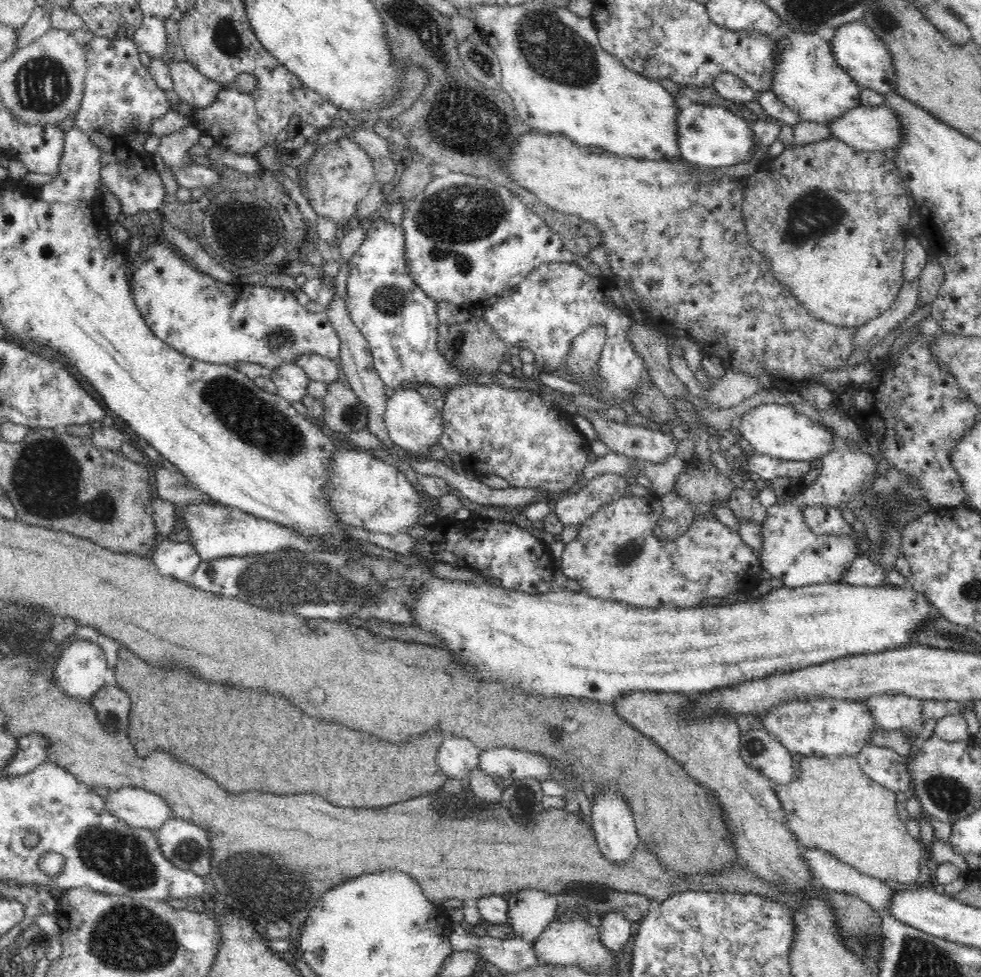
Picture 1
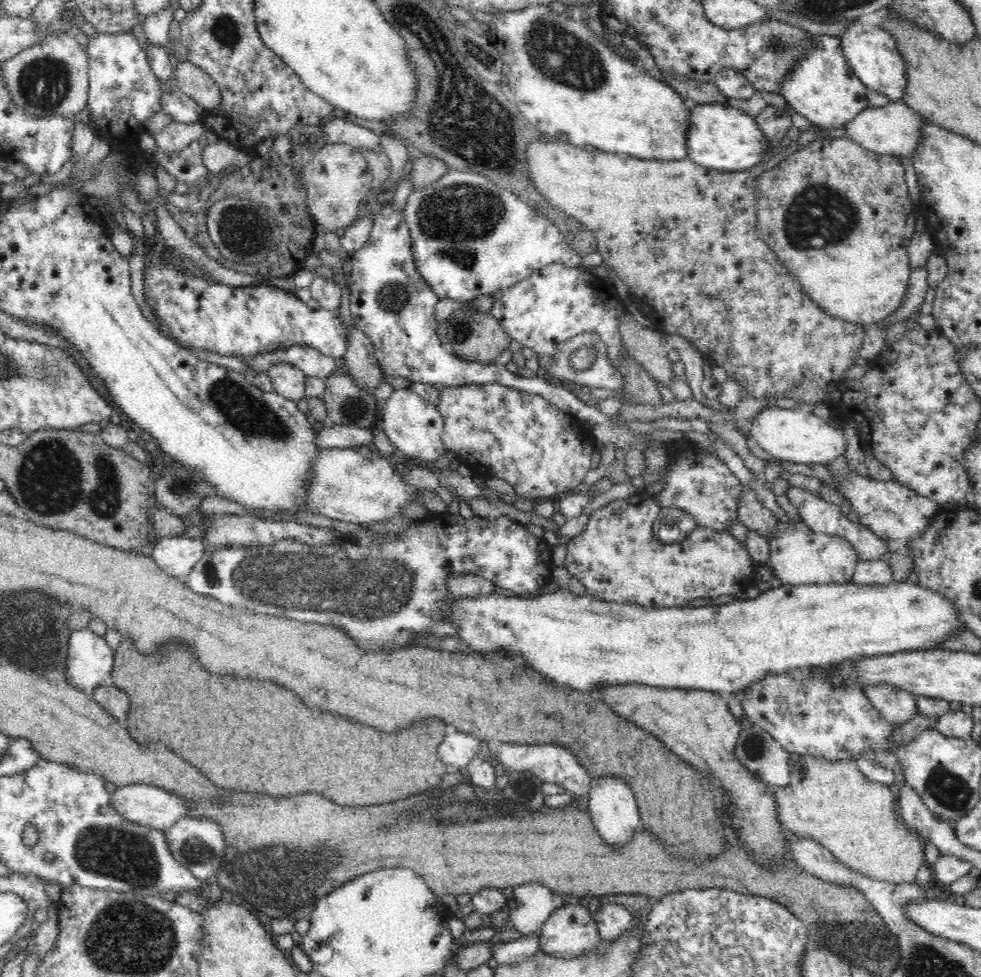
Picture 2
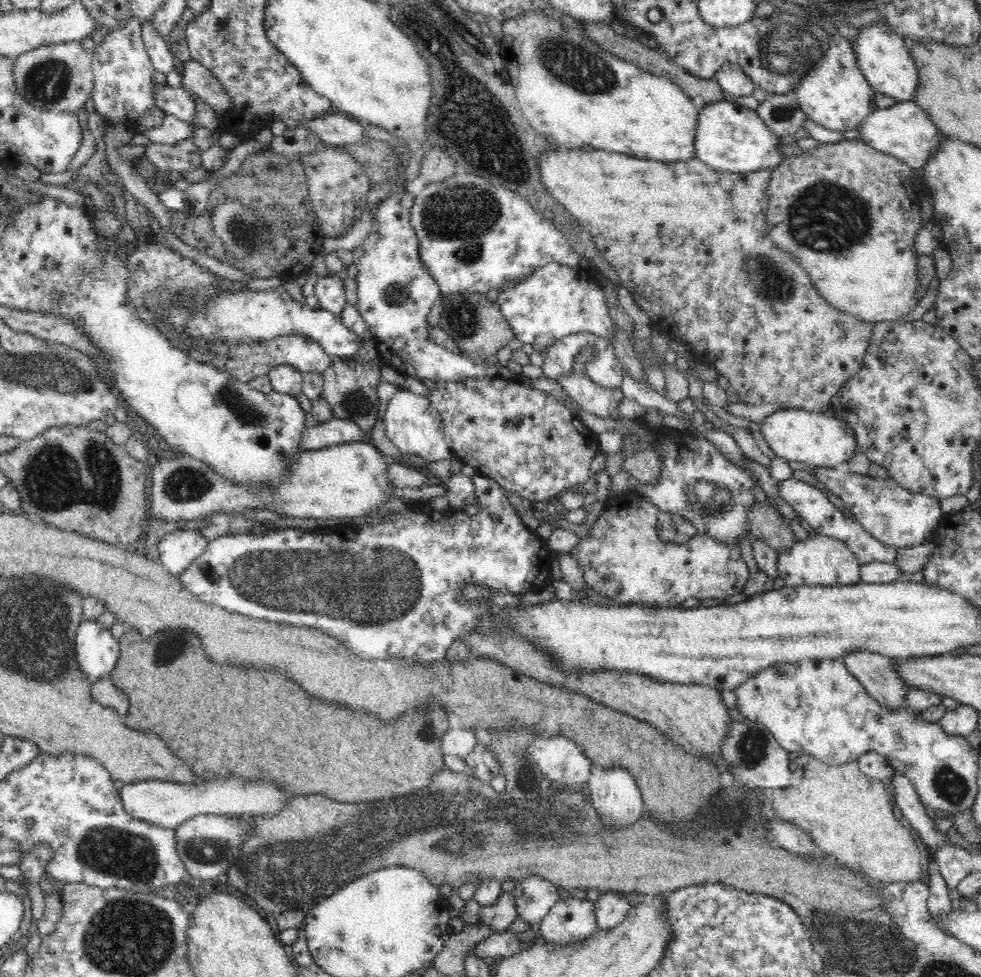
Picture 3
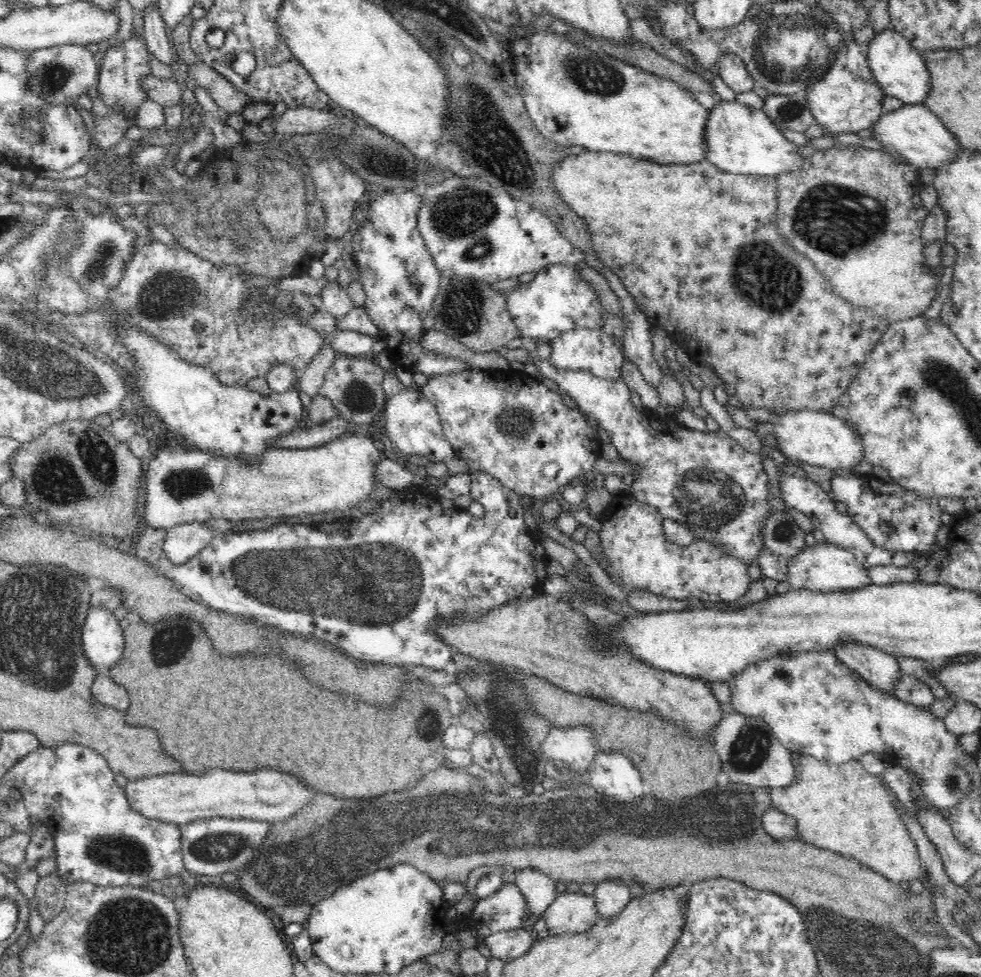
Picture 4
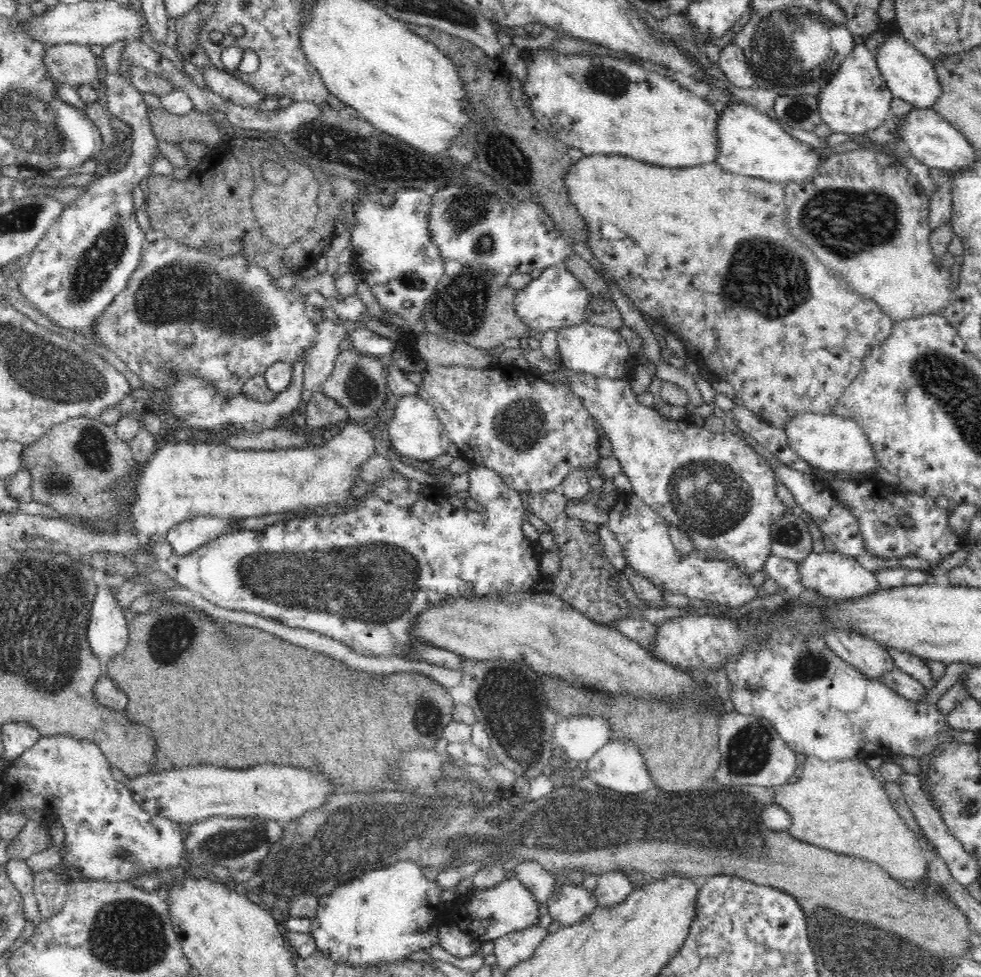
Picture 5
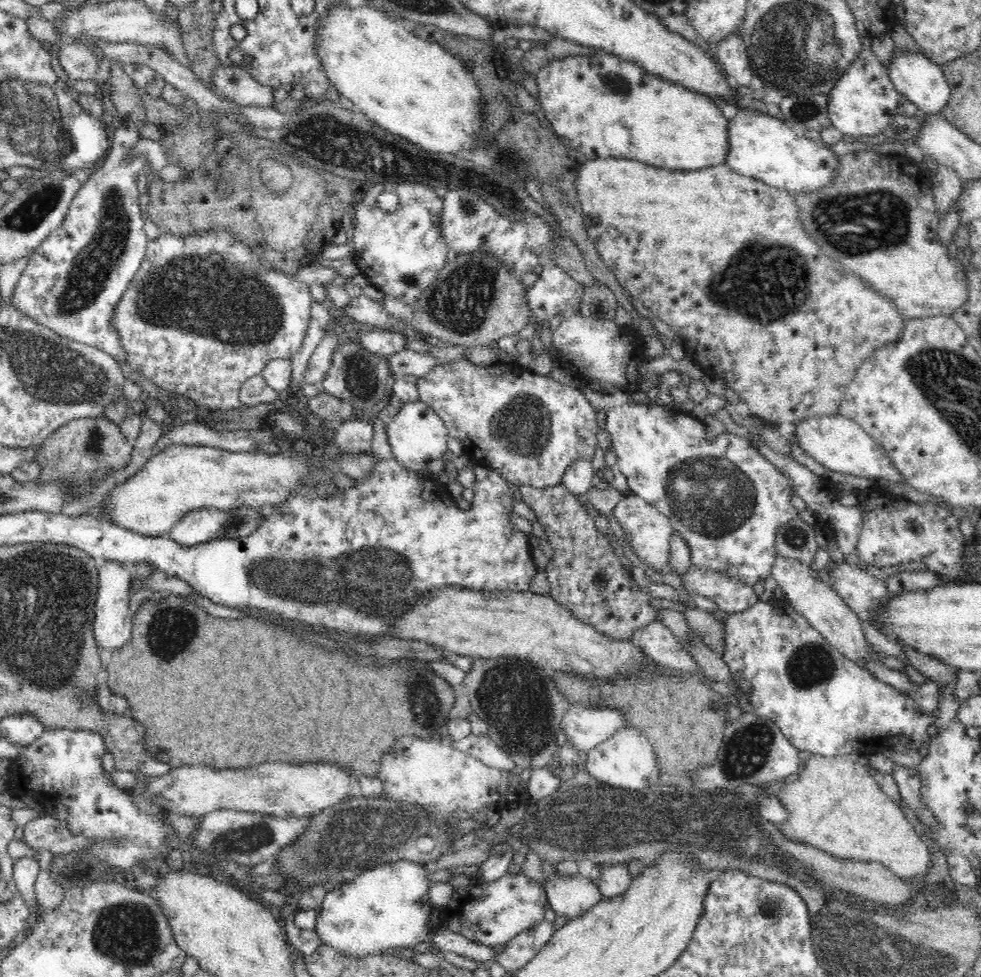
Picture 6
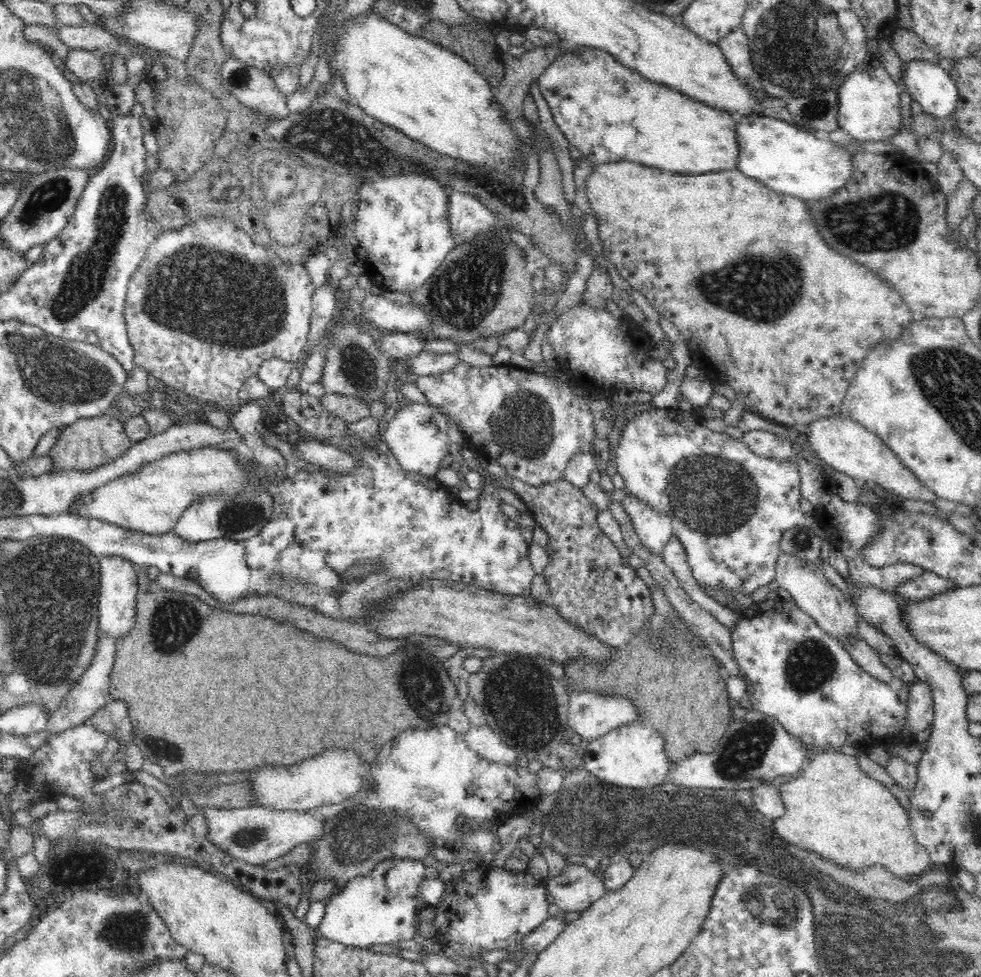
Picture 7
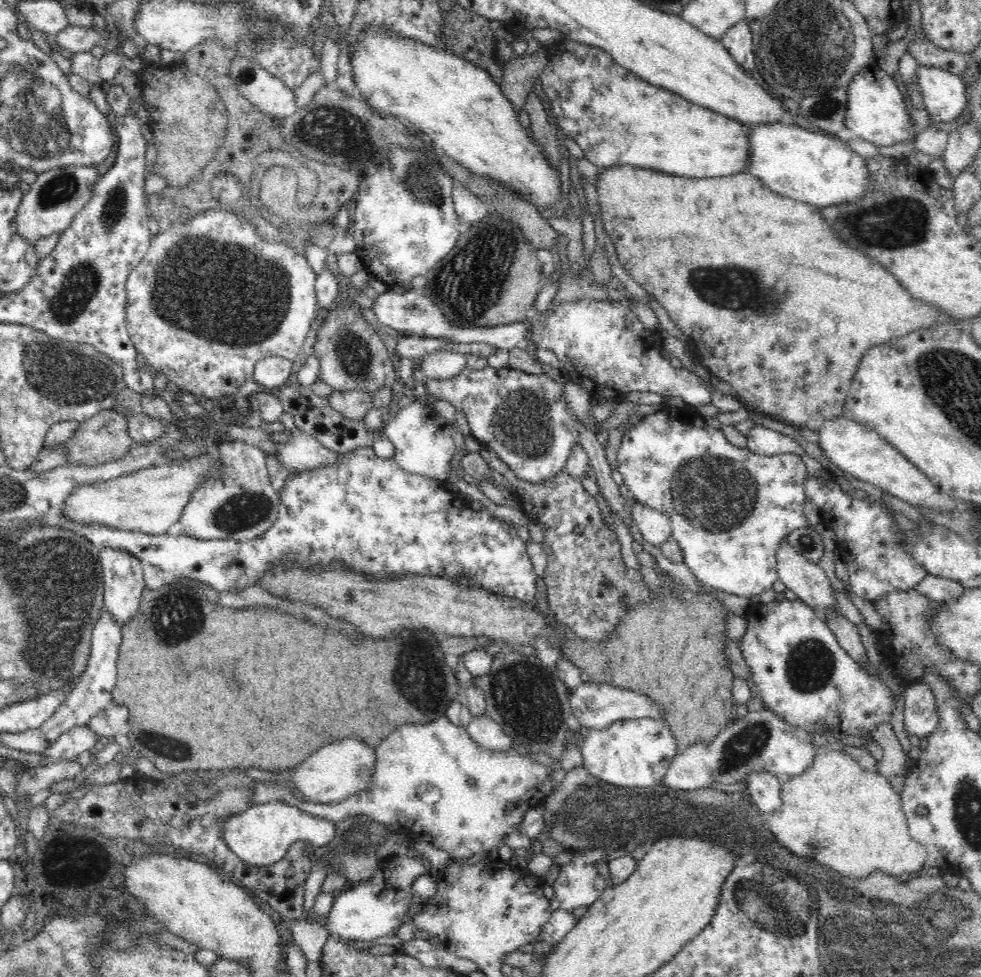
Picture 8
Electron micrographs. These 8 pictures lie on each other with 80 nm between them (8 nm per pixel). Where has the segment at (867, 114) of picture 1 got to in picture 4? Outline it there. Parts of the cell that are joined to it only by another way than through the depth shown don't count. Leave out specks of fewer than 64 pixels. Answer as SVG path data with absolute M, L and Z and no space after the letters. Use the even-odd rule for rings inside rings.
M923 103L905 104L904 108L894 112L885 112L871 126L874 140L886 148L896 150L913 168L936 168L955 159L963 147L956 137L944 126L944 123Z

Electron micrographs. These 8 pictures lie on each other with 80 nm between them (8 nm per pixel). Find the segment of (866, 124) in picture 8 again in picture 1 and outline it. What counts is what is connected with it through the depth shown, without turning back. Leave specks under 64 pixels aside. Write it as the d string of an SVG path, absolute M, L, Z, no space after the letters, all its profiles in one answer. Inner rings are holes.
M781 23L784 35L777 42L775 50L775 65L773 66L773 77L771 90L776 96L796 113L802 120L828 124L836 117L850 112L856 105L861 104L861 87L859 84L836 62L829 40L822 39L817 33L805 30L794 31L786 23Z

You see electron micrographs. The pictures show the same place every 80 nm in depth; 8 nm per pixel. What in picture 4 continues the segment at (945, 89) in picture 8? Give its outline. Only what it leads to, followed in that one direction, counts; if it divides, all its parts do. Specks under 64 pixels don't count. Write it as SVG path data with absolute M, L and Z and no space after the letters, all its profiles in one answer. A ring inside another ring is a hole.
M890 27L885 28L864 47L864 51L875 81L888 96L898 98L906 105L922 103L928 96L931 84L926 63L904 35Z

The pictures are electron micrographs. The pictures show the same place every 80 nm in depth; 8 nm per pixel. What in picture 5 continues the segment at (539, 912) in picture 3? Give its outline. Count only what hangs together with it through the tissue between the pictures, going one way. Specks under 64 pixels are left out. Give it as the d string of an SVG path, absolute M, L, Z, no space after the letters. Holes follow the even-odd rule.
M535 865L518 867L513 875L518 877L518 880L533 894L536 902L542 906L548 902L558 882L554 875Z

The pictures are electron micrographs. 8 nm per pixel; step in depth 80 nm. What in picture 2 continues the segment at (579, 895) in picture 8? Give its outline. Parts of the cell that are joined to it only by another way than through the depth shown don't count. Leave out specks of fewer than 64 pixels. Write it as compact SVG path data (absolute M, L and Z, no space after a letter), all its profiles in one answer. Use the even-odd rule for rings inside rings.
M574 899L564 902L560 908L556 908L554 914L548 917L539 933L539 950L548 956L556 958L572 958L582 956L590 952L598 952L603 939L599 936L599 929L594 917L590 915L588 907L579 905Z

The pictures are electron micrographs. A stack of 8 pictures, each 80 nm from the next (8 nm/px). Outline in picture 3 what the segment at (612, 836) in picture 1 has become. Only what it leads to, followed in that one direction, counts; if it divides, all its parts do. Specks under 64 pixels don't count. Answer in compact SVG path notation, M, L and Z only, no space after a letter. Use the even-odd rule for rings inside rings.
M592 765L590 778L588 780L588 790L590 790L590 799L592 799L592 807L598 812L600 819L604 821L604 825L608 829L616 829L618 826L632 826L634 822L638 822L644 814L642 806L643 793L638 789L635 778L629 773L627 768L612 766L605 768L604 766Z

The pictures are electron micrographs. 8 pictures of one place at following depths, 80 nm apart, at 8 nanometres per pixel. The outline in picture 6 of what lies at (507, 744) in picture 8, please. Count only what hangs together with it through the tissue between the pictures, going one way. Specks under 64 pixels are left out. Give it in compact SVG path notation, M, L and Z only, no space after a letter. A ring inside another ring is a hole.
M466 736L462 740L454 741L452 746L456 750L477 758L480 762L487 764L490 768L500 770L511 770L515 768L514 761L507 752L504 752L498 745L498 741L487 736Z

